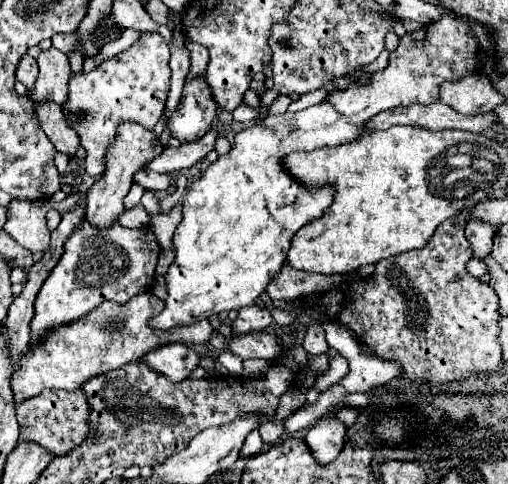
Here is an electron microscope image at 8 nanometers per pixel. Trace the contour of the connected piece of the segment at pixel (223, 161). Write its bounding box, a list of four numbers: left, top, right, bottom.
[150,16,480,330]

